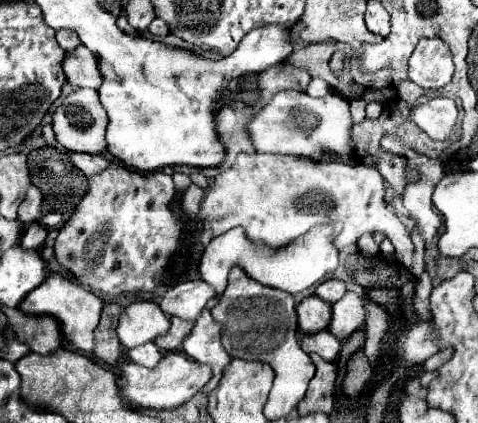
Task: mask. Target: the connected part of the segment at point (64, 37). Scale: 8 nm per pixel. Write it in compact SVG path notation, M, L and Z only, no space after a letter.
M59 30L59 32L55 32L55 38L57 38L57 42L59 42L59 46L63 50L73 50L73 48L77 48L81 44L73 30Z

